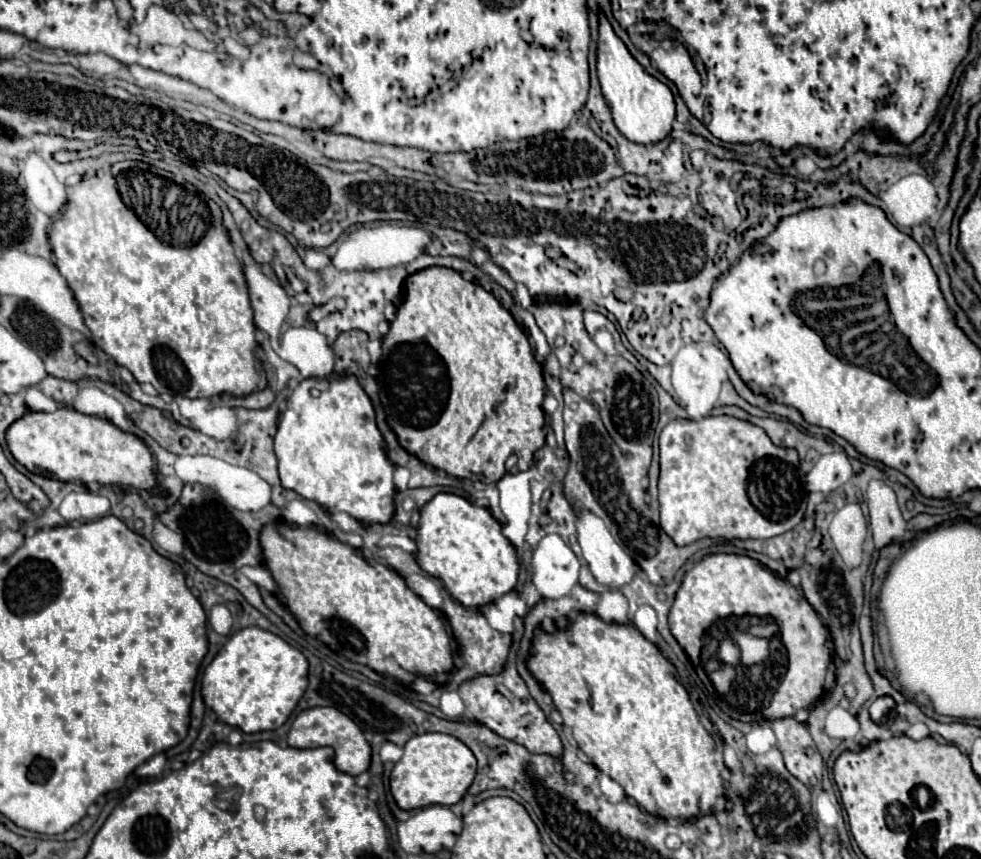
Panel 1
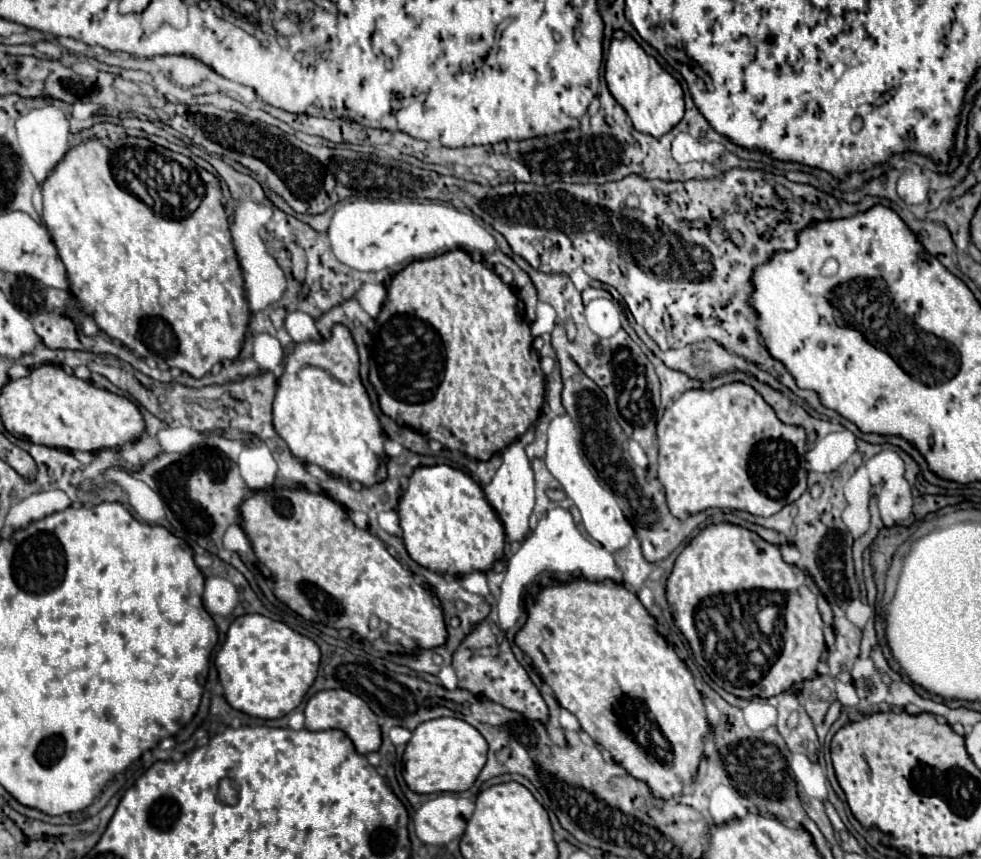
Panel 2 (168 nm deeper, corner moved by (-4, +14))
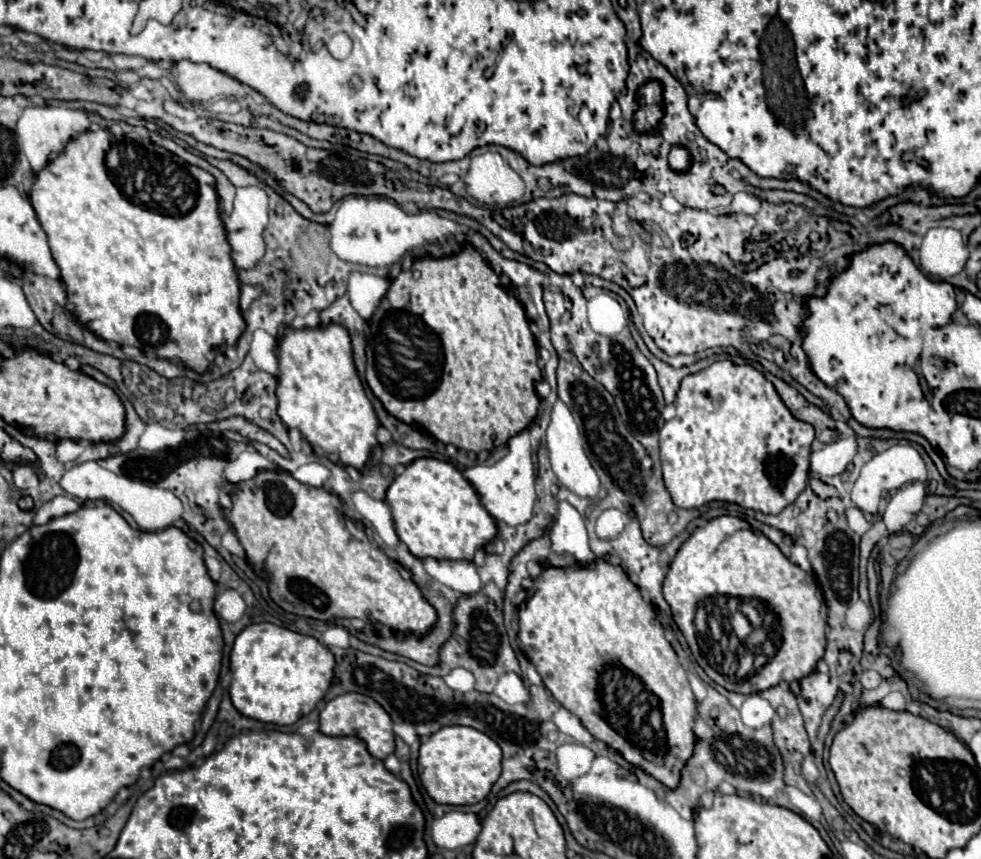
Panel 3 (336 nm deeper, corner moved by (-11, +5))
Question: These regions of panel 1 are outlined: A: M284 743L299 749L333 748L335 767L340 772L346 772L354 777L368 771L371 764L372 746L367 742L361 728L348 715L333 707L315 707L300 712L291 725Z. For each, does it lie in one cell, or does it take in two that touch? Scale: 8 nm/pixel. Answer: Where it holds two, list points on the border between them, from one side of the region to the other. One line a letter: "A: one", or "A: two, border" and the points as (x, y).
A: one

